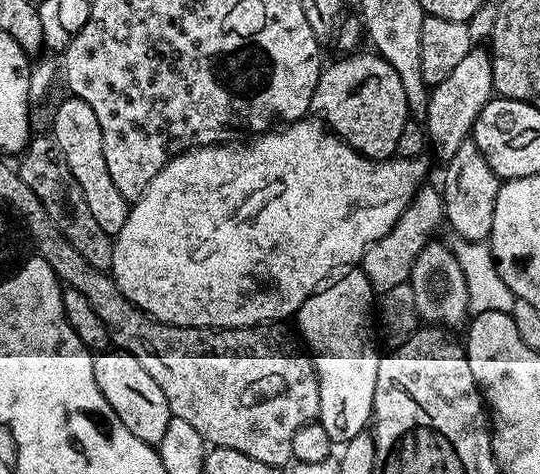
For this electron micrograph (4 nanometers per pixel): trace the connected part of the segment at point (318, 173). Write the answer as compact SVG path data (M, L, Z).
M310 119L296 120L277 130L255 135L249 142L238 142L242 144L211 144L209 148L192 148L172 157L162 167L160 174L156 174L156 178L148 182L142 197L133 201L124 226L117 236L113 237L114 253L109 271L124 298L131 300L143 312L147 312L162 324L175 324L181 328L252 328L255 324L286 322L282 320L288 319L289 316L291 319L299 306L313 292L323 287L327 278L333 277L339 270L357 265L361 261L362 253L377 240L384 238L388 230L392 230L400 214L414 201L419 188L427 183L425 159L369 160L367 156L361 156L355 148L335 136L321 119Z

